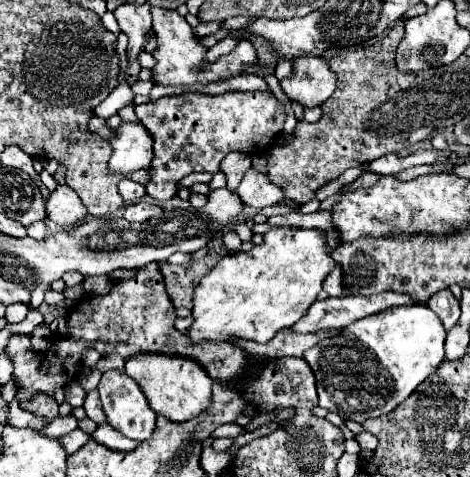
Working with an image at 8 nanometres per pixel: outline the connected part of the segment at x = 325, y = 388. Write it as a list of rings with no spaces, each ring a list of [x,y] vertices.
[[[399,306],[391,310],[383,310],[377,314],[371,314],[363,320],[357,320],[355,324],[349,324],[349,328],[343,330],[345,334],[321,340],[315,348],[307,350],[303,354],[303,360],[311,366],[315,378],[317,378],[317,394],[319,394],[319,406],[327,408],[329,412],[339,414],[345,420],[365,422],[367,418],[379,418],[387,412],[391,412],[395,406],[399,406],[403,400],[407,400],[413,390],[437,370],[439,362],[445,360],[445,328],[435,316],[435,312],[429,306]]]

